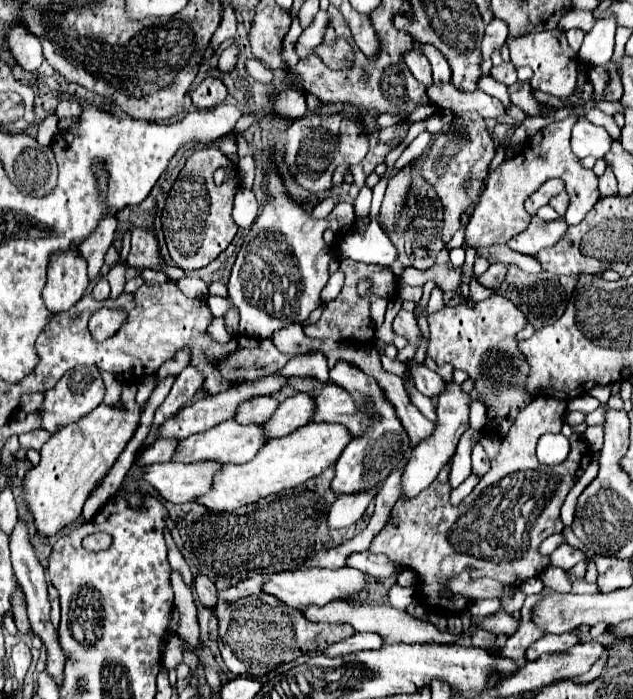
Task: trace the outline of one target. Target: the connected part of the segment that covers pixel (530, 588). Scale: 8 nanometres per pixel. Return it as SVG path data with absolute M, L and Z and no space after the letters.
M535 577L522 583L520 588L525 595L532 595L541 593L544 585L539 577Z

